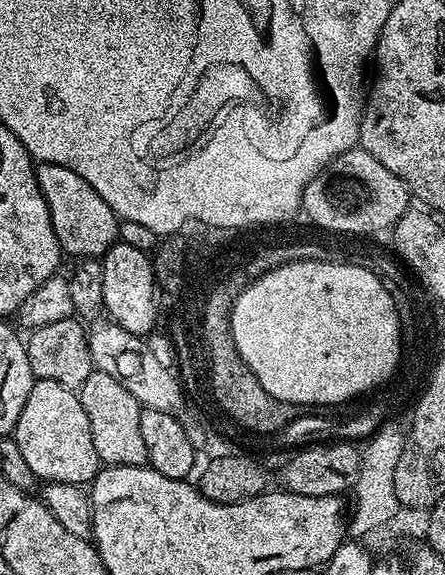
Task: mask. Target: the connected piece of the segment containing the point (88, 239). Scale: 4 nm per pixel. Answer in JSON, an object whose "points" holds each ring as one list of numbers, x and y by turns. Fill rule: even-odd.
{"points":[[43,163,36,168,35,178,43,192,45,203,49,207,49,219,53,223,53,231,59,240,60,250,64,254,72,253,75,259,99,259,119,241,119,218,113,207,77,171,69,171,69,167,61,167,58,163]]}

